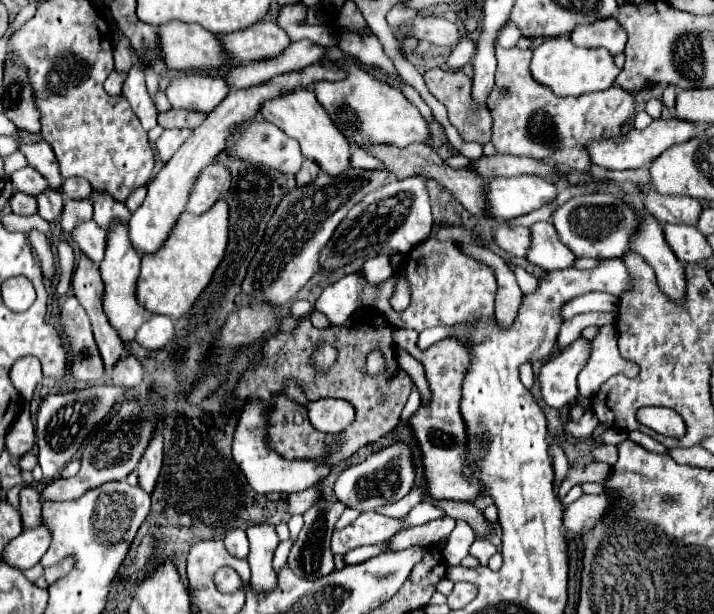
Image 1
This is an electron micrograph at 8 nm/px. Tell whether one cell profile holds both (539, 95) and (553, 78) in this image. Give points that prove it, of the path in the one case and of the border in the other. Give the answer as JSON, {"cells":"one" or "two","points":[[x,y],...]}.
{"cells":"two","points":[[533,50],[533,56],[529,65],[532,78],[542,84],[542,86],[550,88],[558,96],[581,96],[582,94],[607,90],[612,86]]}

